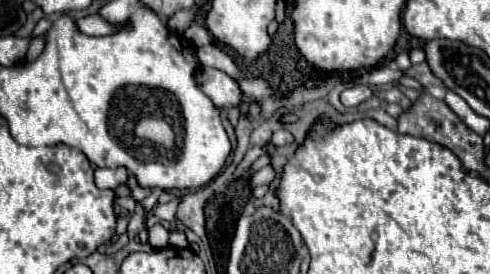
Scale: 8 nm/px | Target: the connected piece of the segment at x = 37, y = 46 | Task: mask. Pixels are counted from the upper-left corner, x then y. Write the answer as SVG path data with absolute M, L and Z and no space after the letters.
M45 35L33 37L33 39L31 39L31 47L29 47L29 51L27 51L27 61L33 61L35 57L39 57L39 55L43 53L43 49L45 49Z

